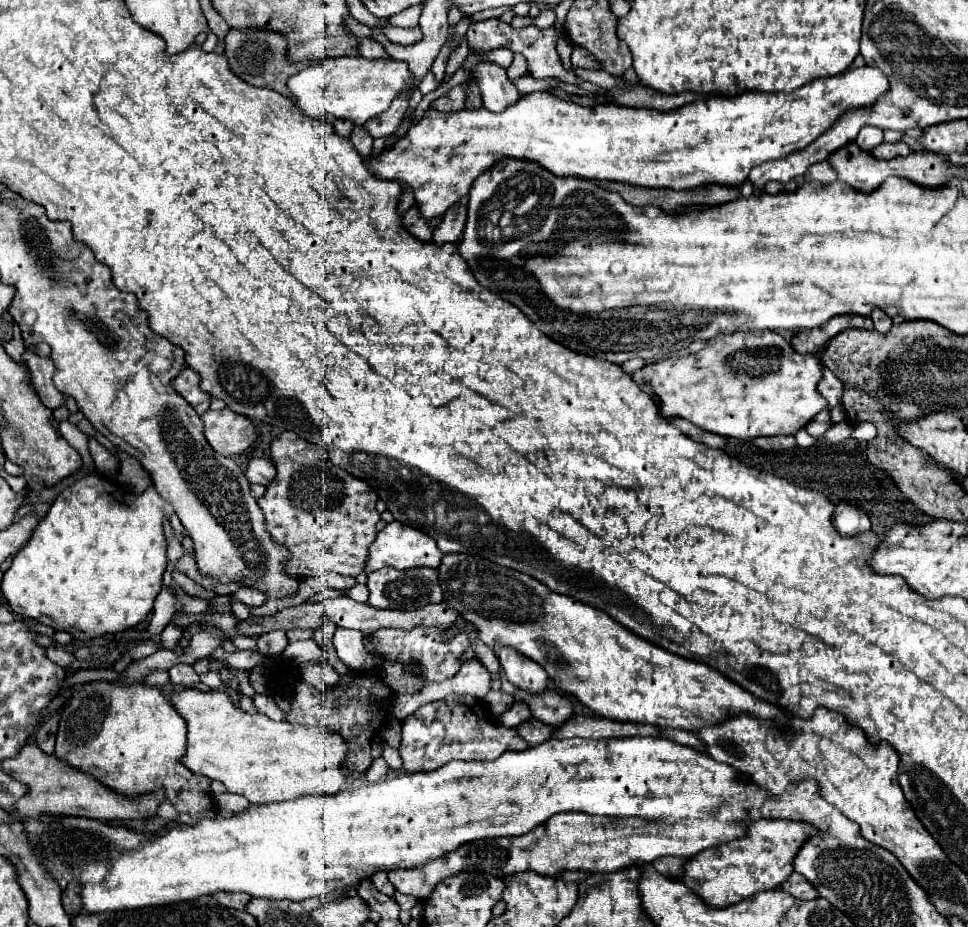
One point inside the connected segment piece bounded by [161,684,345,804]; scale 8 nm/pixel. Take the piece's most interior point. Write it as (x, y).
(266, 761)

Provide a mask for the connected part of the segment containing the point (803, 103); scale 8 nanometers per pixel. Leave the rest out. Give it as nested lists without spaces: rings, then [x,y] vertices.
[[[861,66],[845,74],[813,80],[791,94],[741,92],[733,98],[697,100],[667,112],[617,104],[595,104],[595,108],[585,108],[575,102],[565,102],[549,92],[533,92],[519,98],[513,106],[507,106],[501,114],[483,110],[483,106],[451,114],[431,108],[395,146],[383,150],[377,158],[367,158],[365,164],[381,178],[393,178],[409,184],[415,192],[423,218],[427,220],[443,216],[449,206],[469,192],[475,178],[491,170],[503,158],[535,162],[559,178],[571,176],[581,180],[609,180],[643,188],[693,190],[713,182],[739,186],[749,176],[751,168],[767,160],[787,158],[789,154],[807,148],[807,144],[819,138],[845,110],[869,106],[887,90],[889,82],[879,68]]]

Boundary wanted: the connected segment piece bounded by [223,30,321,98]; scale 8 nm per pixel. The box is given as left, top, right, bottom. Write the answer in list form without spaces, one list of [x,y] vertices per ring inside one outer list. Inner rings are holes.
[[[229,30],[225,36],[225,56],[229,62],[229,68],[233,70],[235,76],[245,80],[251,86],[257,88],[273,88],[281,96],[293,98],[287,88],[287,80],[297,74],[297,70],[303,70],[305,66],[313,66],[321,60],[313,62],[289,62],[285,58],[287,54],[287,42],[283,34],[277,34],[273,30]]]

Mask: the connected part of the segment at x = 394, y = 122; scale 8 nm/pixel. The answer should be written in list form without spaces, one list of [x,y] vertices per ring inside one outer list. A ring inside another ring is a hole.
[[[411,96],[395,98],[395,100],[393,100],[393,106],[391,106],[387,112],[381,112],[381,114],[377,114],[375,118],[369,118],[369,122],[363,124],[365,132],[371,134],[373,138],[385,138],[385,136],[393,134],[393,132],[399,128],[401,120],[403,120],[403,114],[407,112],[409,98],[411,98]]]

